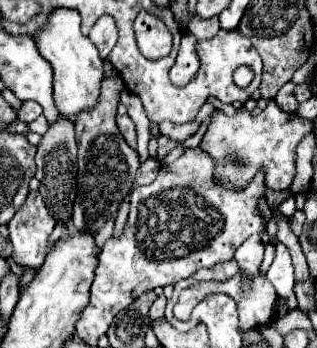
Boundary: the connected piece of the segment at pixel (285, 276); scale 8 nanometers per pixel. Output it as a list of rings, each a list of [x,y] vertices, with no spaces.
[[[275,242],[275,248],[277,248],[277,254],[275,254],[275,260],[267,272],[267,278],[273,282],[277,294],[287,300],[289,310],[293,310],[293,308],[297,308],[297,300],[295,300],[295,292],[293,292],[295,276],[293,276],[291,254],[289,254],[287,246],[281,242]]]

